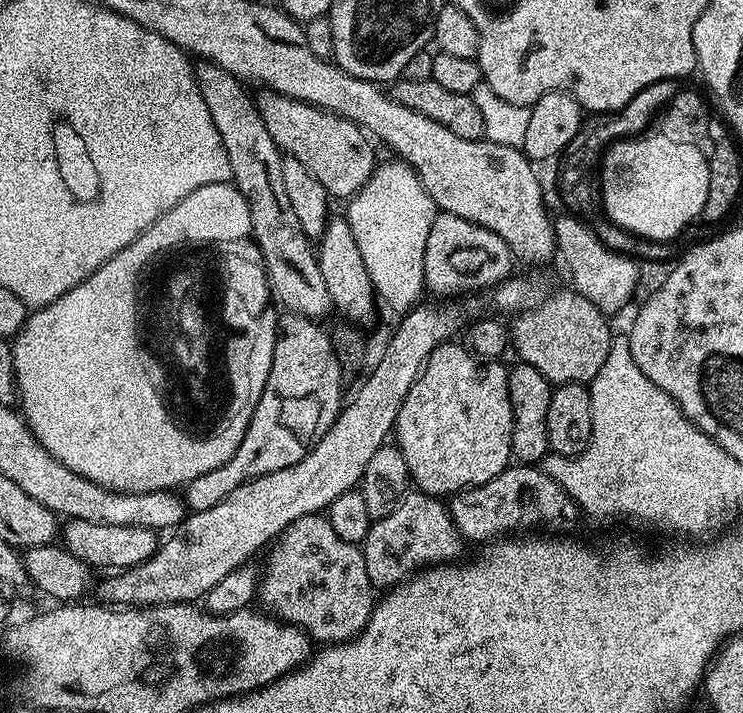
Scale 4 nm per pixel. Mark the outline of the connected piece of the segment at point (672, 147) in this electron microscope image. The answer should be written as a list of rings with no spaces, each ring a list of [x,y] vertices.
[[[659,134],[617,140],[605,152],[599,173],[605,217],[647,240],[675,241],[691,220],[701,219],[706,193],[710,191],[707,155]]]

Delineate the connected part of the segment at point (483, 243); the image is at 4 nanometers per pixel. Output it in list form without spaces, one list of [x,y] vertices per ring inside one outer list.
[[[437,211],[430,238],[426,238],[426,258],[424,259],[424,286],[429,293],[433,292],[436,298],[452,298],[460,296],[463,292],[472,292],[475,288],[488,288],[500,283],[502,280],[509,279],[508,272],[514,265],[514,257],[508,251],[506,242],[494,230],[486,230],[466,218],[458,218],[458,214]]]

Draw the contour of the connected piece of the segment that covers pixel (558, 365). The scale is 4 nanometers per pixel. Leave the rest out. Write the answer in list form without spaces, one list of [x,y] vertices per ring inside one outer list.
[[[575,290],[556,292],[544,301],[533,303],[531,308],[525,308],[515,317],[516,321],[510,324],[510,344],[523,363],[534,366],[538,374],[548,379],[548,383],[582,384],[587,385],[596,377],[598,370],[602,370],[602,362],[606,362],[606,354],[610,354],[610,346],[614,339],[614,331],[608,325],[609,317],[596,309],[589,300],[579,296]]]

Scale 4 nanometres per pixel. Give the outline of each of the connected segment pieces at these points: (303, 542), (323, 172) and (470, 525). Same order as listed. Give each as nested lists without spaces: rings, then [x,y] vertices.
[[[317,514],[314,516],[303,516],[295,520],[290,526],[286,526],[286,530],[276,537],[274,543],[271,545],[270,551],[272,553],[268,556],[268,565],[265,566],[264,572],[262,568],[262,575],[258,580],[258,600],[259,603],[262,602],[265,604],[263,607],[271,615],[275,616],[278,620],[283,620],[285,624],[293,624],[294,627],[301,628],[308,635],[309,640],[313,642],[319,642],[321,640],[319,643],[324,646],[329,644],[342,644],[346,640],[355,640],[360,635],[360,631],[364,629],[366,622],[372,616],[374,607],[374,589],[370,578],[366,574],[366,562],[364,561],[361,545],[342,542],[342,538],[338,538],[336,528],[330,526],[327,515]]]
[[[267,90],[261,91],[261,93],[261,96],[255,97],[256,109],[260,111],[260,116],[266,122],[266,130],[270,130],[270,138],[274,138],[274,142],[280,147],[281,153],[285,157],[292,157],[298,162],[302,162],[306,166],[306,170],[322,184],[329,197],[351,198],[358,190],[362,190],[362,186],[372,177],[372,171],[376,169],[378,157],[372,153],[372,148],[368,145],[369,137],[365,135],[360,125],[289,96],[280,96],[276,92]]]
[[[513,463],[511,466],[503,468],[490,482],[482,482],[473,488],[466,488],[462,492],[457,492],[447,501],[448,513],[452,516],[454,526],[460,531],[461,537],[465,541],[480,540],[479,542],[491,542],[501,538],[511,537],[513,534],[524,534],[529,530],[548,530],[553,528],[553,533],[560,534],[563,528],[568,528],[576,520],[578,505],[568,491],[554,478],[546,475],[538,466],[530,464]]]

